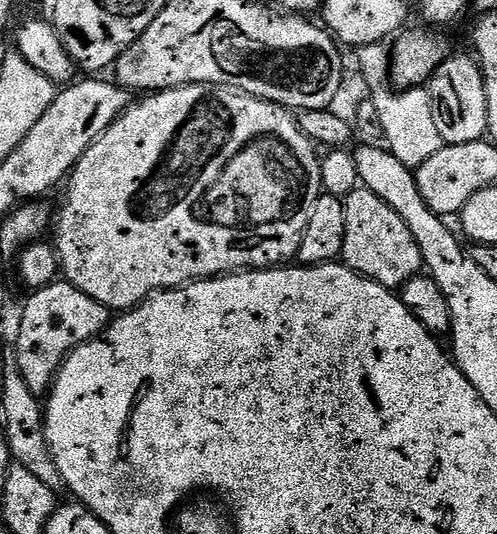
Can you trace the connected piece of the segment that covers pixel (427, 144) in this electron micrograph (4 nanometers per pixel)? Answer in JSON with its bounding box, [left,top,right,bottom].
[358,43,445,170]

